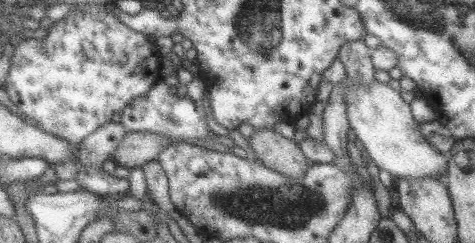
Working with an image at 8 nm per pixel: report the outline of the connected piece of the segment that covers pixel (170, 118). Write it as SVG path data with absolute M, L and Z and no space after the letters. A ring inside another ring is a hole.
M156 80L156 84L148 92L144 92L142 96L136 96L134 103L120 114L119 120L129 132L154 132L168 136L174 141L189 142L214 137L213 132L207 126L202 105L197 101L192 101L186 95L179 97L170 93L169 86L164 83L164 80Z

